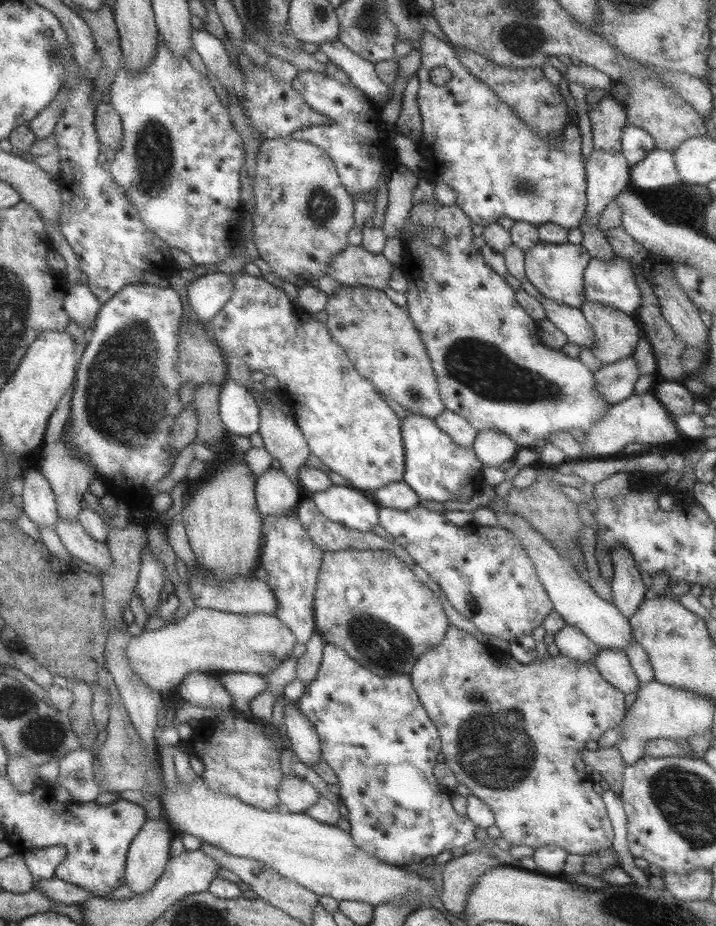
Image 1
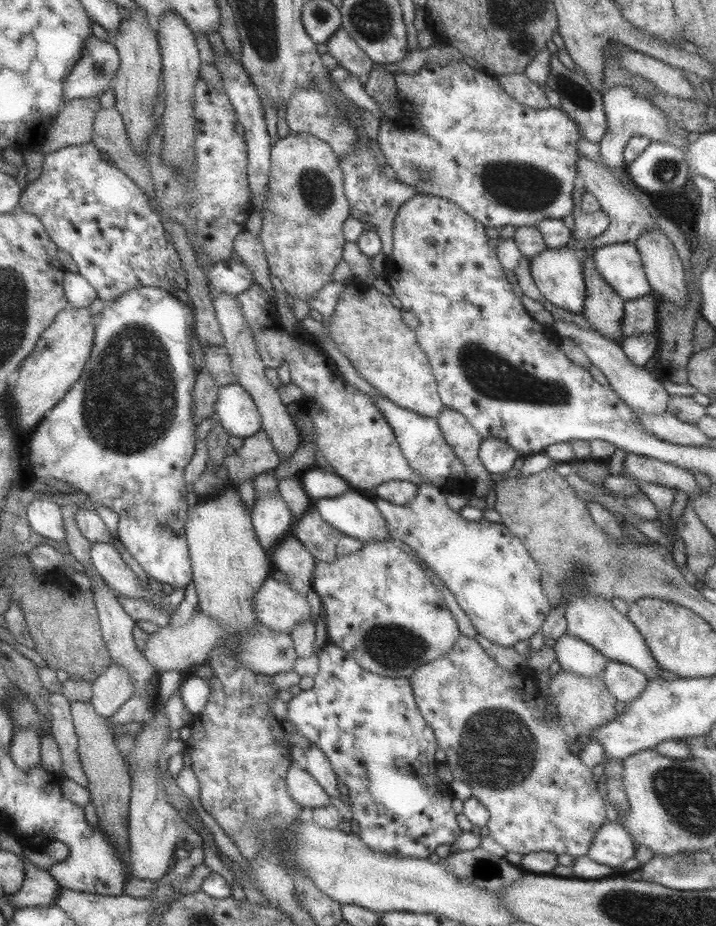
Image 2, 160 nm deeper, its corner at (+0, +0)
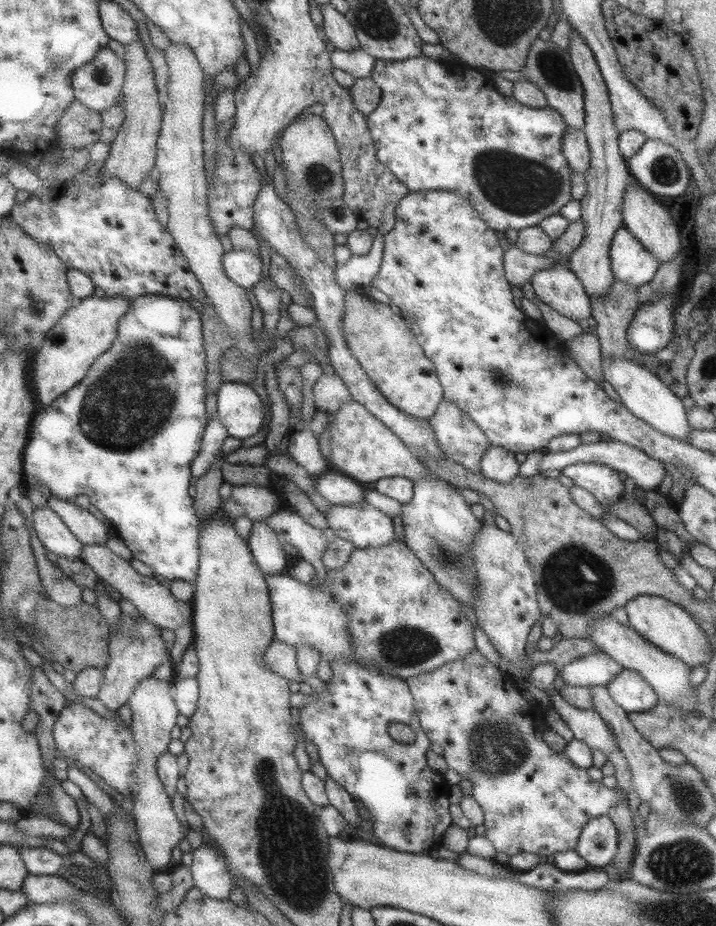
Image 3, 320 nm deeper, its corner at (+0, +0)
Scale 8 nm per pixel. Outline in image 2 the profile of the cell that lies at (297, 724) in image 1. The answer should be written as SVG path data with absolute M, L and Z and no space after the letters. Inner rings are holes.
M311 744L310 750L305 751L303 767L320 783L329 797L340 798L339 778L321 748Z

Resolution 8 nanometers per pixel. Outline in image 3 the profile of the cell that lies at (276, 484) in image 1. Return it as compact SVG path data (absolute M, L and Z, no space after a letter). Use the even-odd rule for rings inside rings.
M265 519L256 520L247 542L254 562L266 575L285 572L291 558L282 549L279 536L265 523Z

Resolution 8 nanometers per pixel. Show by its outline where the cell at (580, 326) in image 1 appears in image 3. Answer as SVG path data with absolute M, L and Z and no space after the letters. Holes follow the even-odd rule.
M602 355L602 362L605 380L618 392L622 404L627 410L666 436L682 442L689 440L693 428L688 421L683 400L675 396L670 387L660 381L660 378L652 374L646 367L641 367L640 364L628 359L612 359L610 356Z

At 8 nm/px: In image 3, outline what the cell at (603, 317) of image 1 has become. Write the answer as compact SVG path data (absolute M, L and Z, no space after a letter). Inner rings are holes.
M575 30L572 31L570 39L568 50L571 61L585 90L586 118L583 132L589 144L590 162L585 172L586 192L581 198L584 238L568 260L570 270L582 281L590 300L603 299L615 279L610 260L610 245L614 233L623 225L623 192L630 180L631 172L627 159L619 151L621 133L616 130L608 87L594 58L594 53Z

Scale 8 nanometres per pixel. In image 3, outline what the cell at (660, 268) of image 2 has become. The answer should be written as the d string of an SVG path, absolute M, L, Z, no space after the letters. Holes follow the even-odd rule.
M636 180L623 192L623 224L649 250L661 265L671 261L680 250L680 232L670 212L660 204L657 196Z

